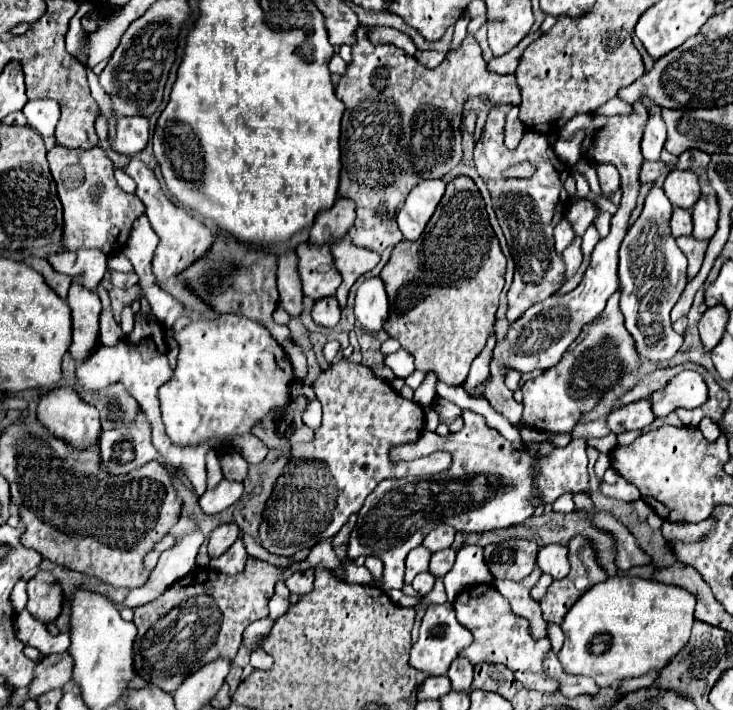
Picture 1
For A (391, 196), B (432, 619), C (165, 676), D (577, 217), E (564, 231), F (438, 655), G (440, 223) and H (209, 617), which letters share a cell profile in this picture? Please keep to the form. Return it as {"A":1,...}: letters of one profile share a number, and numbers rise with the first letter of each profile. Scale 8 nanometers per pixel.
{"A":1,"B":2,"C":3,"D":4,"E":5,"F":2,"G":6,"H":3}

